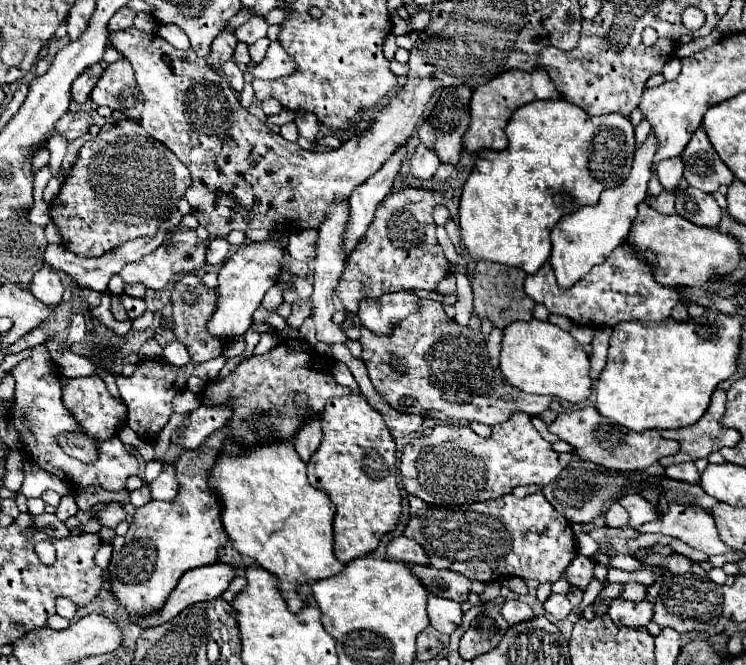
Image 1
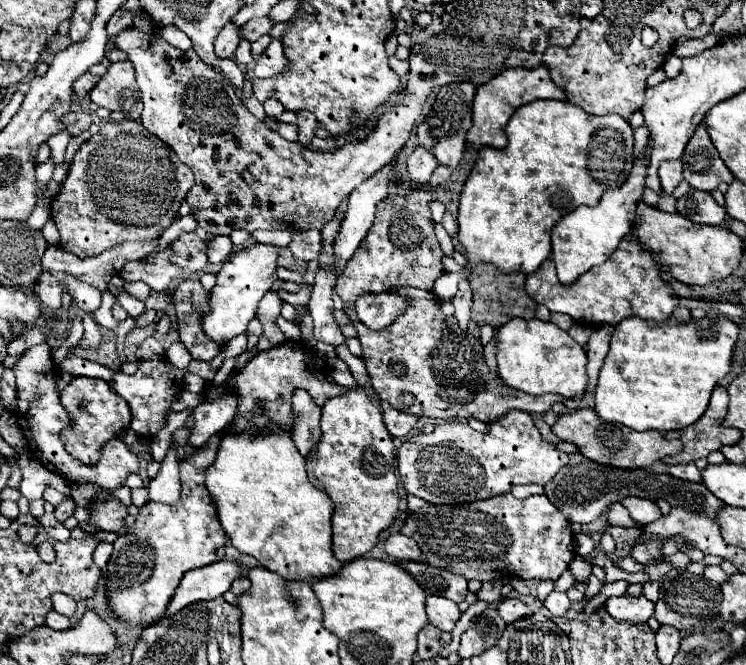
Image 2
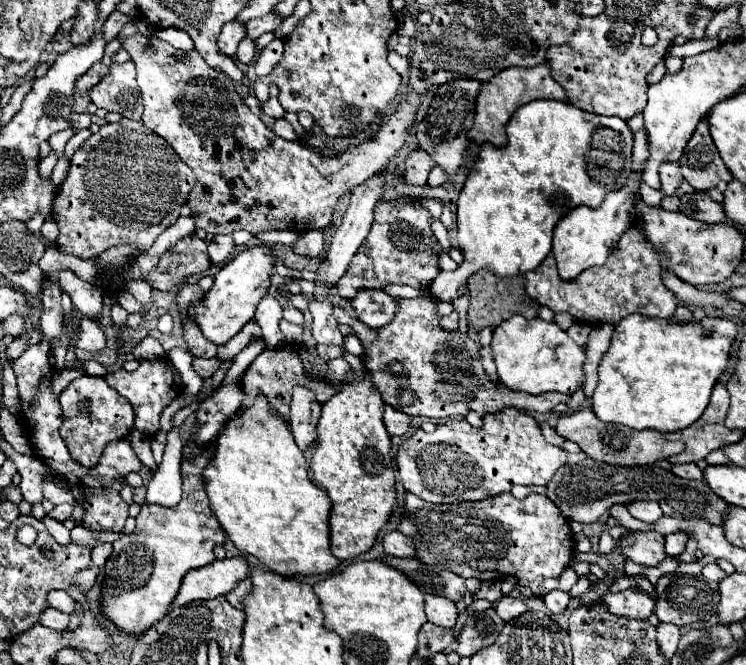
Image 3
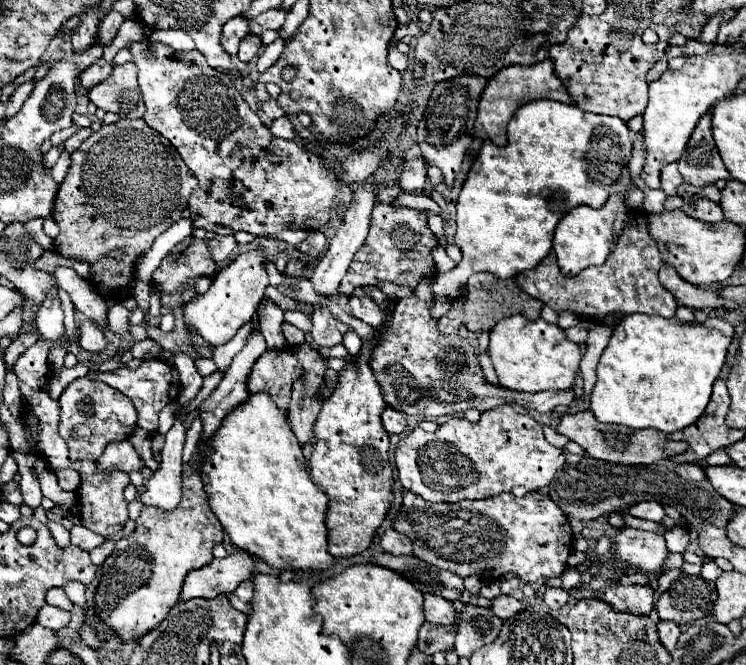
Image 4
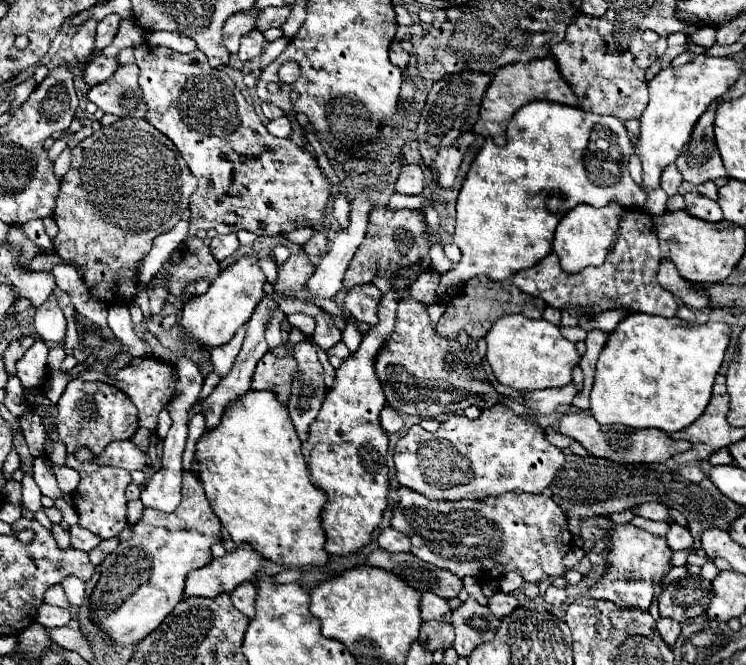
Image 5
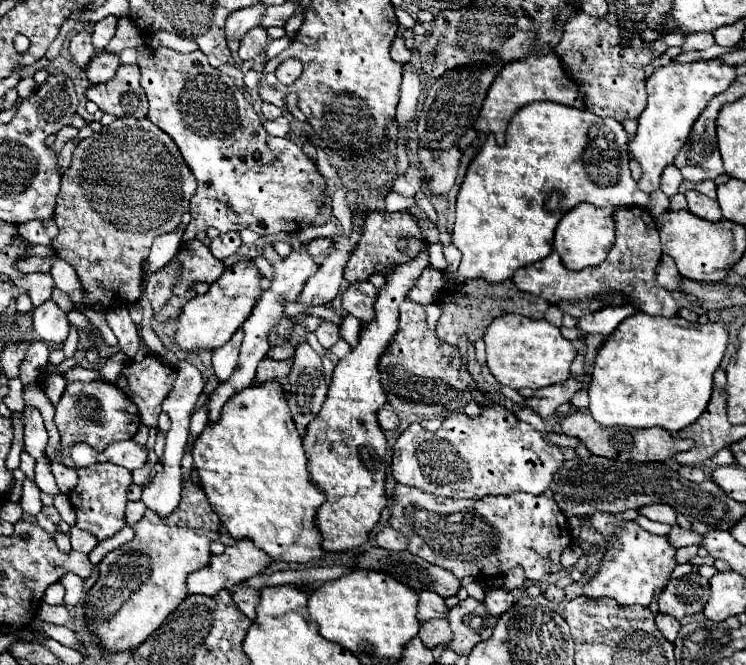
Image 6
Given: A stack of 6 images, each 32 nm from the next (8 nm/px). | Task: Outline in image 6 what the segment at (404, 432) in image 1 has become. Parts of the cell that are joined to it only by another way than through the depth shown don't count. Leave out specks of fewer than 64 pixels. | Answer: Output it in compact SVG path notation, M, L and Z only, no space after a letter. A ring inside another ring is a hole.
M382 408L378 412L378 422L384 430L396 430L400 426L400 418L396 416L396 412L392 412L392 408Z

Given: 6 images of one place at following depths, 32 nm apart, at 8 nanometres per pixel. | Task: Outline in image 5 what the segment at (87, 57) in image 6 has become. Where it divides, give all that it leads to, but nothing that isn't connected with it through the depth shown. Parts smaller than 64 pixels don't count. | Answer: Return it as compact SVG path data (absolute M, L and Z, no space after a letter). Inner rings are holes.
M88 18L88 20L80 26L78 34L74 34L74 38L72 38L72 52L74 52L74 56L76 56L78 60L82 60L82 58L86 58L86 56L92 54L92 48L94 48L92 36L94 36L94 32L96 32L96 24L98 24L98 20Z

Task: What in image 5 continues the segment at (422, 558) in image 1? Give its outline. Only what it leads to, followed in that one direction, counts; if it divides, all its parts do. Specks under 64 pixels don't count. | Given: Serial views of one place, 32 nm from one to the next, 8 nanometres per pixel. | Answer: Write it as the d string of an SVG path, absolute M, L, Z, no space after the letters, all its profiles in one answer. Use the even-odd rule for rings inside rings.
M394 528L382 530L382 534L378 536L378 544L386 552L394 552L394 554L398 554L398 552L410 552L410 540L408 540L408 536L404 536L402 532L398 532Z

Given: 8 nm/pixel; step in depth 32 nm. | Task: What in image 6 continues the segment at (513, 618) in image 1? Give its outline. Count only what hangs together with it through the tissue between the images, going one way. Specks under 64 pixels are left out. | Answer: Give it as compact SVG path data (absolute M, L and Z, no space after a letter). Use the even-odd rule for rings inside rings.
M500 588L490 590L484 600L484 606L494 616L502 616L502 612L508 612L508 608L512 608L512 604L516 604L516 598L510 592L504 592Z

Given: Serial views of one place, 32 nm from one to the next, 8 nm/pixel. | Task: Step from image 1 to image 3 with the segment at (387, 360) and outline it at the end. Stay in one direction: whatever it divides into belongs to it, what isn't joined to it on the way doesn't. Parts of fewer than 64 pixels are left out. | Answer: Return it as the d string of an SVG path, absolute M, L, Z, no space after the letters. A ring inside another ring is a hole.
M412 298L412 300L402 300L400 308L394 316L394 320L380 328L372 330L364 322L352 318L344 308L334 306L334 318L340 324L348 324L354 328L356 336L360 338L364 346L364 366L372 376L372 384L380 392L382 400L390 404L392 408L410 414L410 416L428 416L428 418L464 418L470 410L474 410L480 418L486 414L496 414L504 408L518 408L524 412L550 412L556 404L566 404L570 396L560 394L560 392L546 392L546 394L526 394L526 392L516 392L510 388L500 388L500 382L492 382L490 376L484 372L482 366L482 356L480 350L482 346L478 340L474 340L470 334L462 334L460 330L456 332L444 332L440 328L440 314L436 312L436 300L430 298Z

